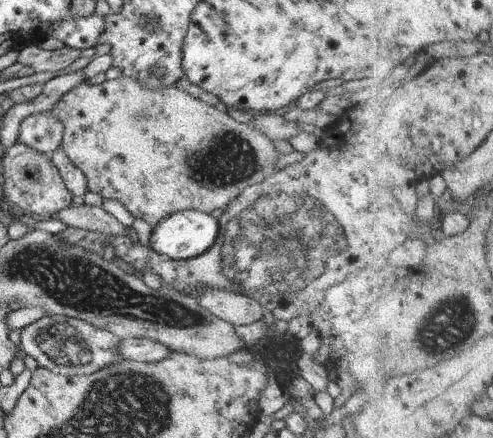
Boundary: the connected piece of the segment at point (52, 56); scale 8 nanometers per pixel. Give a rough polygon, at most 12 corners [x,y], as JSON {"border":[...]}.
{"border":[[20,48],[16,63],[34,73],[58,72],[80,58],[80,50]]}

